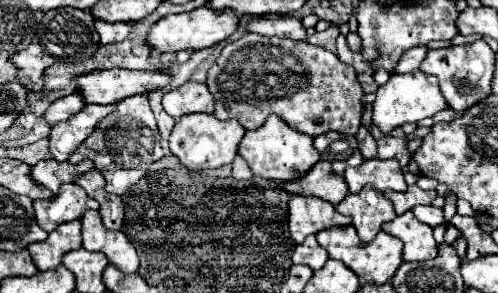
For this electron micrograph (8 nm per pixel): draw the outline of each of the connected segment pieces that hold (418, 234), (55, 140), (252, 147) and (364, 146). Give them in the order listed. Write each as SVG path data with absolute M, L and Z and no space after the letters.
M404 212L402 216L384 222L382 230L404 242L402 256L406 262L422 262L438 254L438 244L432 236L432 228L424 222L418 222L418 218L414 218L412 212Z
M86 104L78 114L66 122L58 122L50 132L50 154L56 162L68 160L68 156L94 132L100 118L114 112L114 106L90 106Z
M270 114L264 126L260 126L258 130L246 132L246 136L240 142L238 154L248 162L254 176L268 178L272 182L292 182L304 176L320 160L320 154L312 142L314 142L314 136L294 130L282 118L278 118L276 114Z
M362 126L362 128L358 130L356 138L358 138L358 142L360 142L360 152L362 152L362 156L364 156L366 160L368 160L368 158L376 158L376 140L372 138L370 130Z

